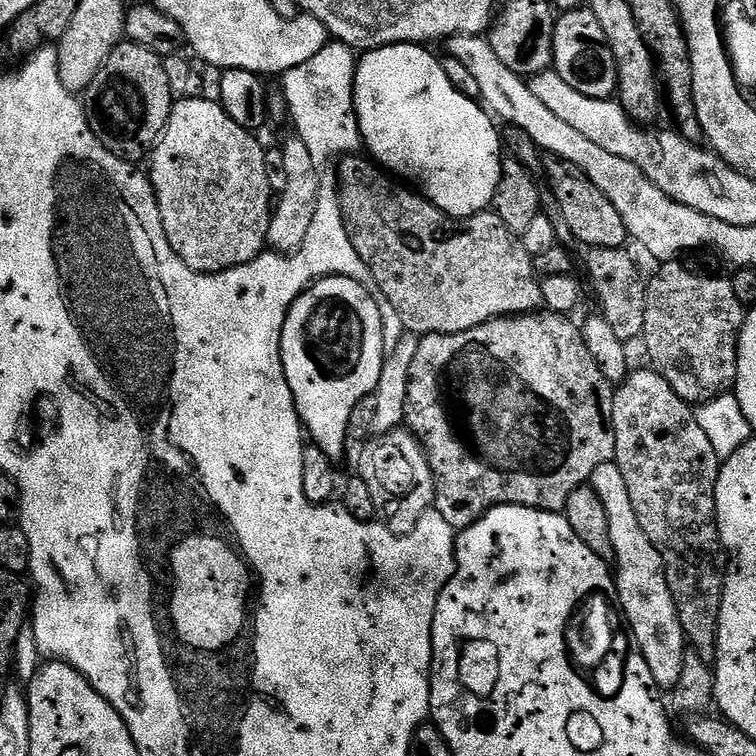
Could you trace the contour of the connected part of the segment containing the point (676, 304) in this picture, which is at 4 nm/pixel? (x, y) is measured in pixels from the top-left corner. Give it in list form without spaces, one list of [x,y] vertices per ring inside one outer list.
[[[664,262],[660,268],[647,281],[646,287],[646,322],[644,323],[644,334],[642,337],[642,345],[648,351],[651,367],[659,372],[662,378],[666,378],[666,382],[670,382],[670,386],[674,390],[674,394],[678,394],[678,398],[682,398],[686,403],[693,406],[702,404],[706,400],[713,400],[719,396],[721,392],[731,389],[736,383],[736,351],[738,350],[738,338],[740,337],[740,327],[744,324],[746,315],[745,305],[738,302],[738,294],[734,294],[734,286],[731,279],[720,276],[699,276],[696,272],[691,272],[688,268],[683,268],[680,262]]]

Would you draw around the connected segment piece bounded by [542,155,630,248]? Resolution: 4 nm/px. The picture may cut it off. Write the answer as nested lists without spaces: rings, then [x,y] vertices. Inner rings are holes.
[[[560,156],[543,157],[543,175],[548,175],[548,184],[552,187],[552,196],[556,199],[558,213],[564,217],[573,237],[587,246],[602,248],[624,248],[630,237],[626,223],[622,220],[614,203],[606,198],[602,191],[586,176],[576,162],[563,160]]]

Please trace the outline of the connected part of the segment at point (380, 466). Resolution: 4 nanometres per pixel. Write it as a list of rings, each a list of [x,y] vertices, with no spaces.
[[[398,427],[392,432],[373,435],[361,448],[364,449],[360,452],[358,474],[366,486],[370,486],[377,513],[381,517],[384,515],[383,523],[394,535],[408,535],[416,529],[422,514],[429,512],[436,499],[436,475],[432,473],[423,445],[414,433]]]

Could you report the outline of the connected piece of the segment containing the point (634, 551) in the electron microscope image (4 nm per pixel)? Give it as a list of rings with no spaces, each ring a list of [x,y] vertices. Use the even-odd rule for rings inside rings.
[[[614,462],[598,466],[592,475],[590,487],[602,498],[602,506],[606,506],[606,518],[610,521],[610,542],[616,555],[614,579],[620,605],[622,610],[626,610],[626,618],[630,618],[634,638],[638,638],[638,646],[646,658],[646,666],[650,666],[656,688],[671,690],[682,675],[686,641],[676,603],[666,582],[664,563],[654,542],[650,542],[646,530],[642,530],[638,514],[634,514],[634,502],[630,502],[630,490],[626,490],[626,478],[622,478],[622,470],[618,470]]]

